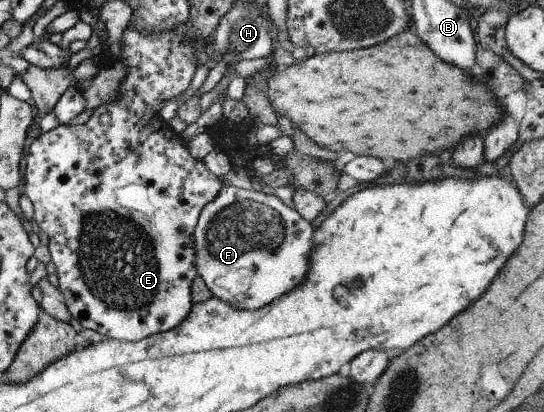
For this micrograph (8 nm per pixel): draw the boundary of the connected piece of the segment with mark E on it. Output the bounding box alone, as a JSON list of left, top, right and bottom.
[23,26,222,342]

